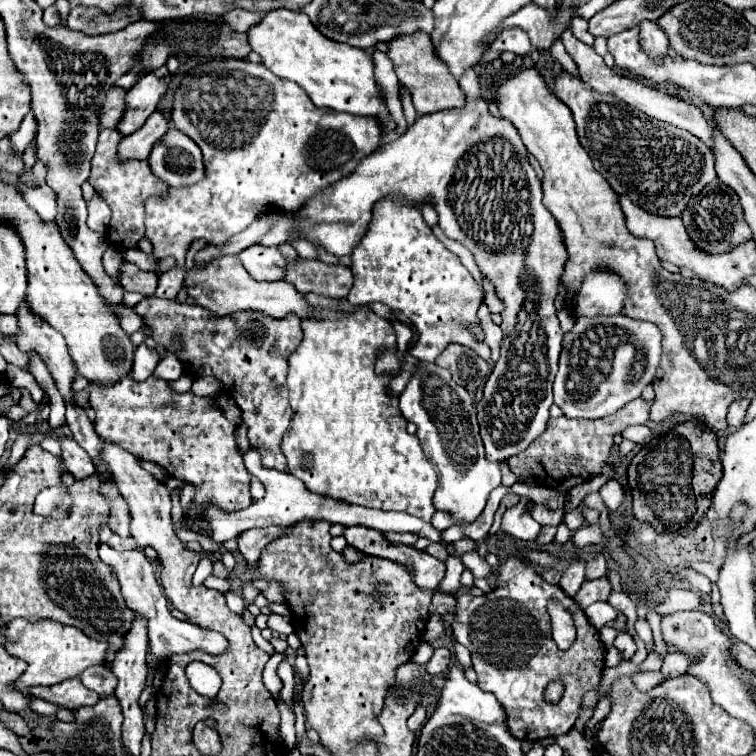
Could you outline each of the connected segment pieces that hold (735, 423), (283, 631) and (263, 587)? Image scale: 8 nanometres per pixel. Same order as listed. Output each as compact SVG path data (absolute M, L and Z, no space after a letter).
M746 398L732 402L730 408L728 408L728 426L740 428L742 422L744 422L744 416L746 416L748 406L750 406L750 400L746 400Z
M270 614L268 618L268 628L280 636L288 636L294 632L294 626L292 626L292 620L290 616L278 616L278 614Z
M256 580L256 588L258 588L260 592L264 592L264 596L266 596L270 602L284 602L284 598L282 598L282 586L280 586L280 584Z

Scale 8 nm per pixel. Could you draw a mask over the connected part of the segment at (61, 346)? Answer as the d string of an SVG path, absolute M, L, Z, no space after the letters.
M22 304L18 310L18 326L20 326L18 348L22 352L36 350L40 354L40 358L46 362L66 406L72 404L70 384L76 378L76 374L74 374L74 366L70 360L66 342L60 336L60 332L56 332L46 322L42 322L32 312L28 312L26 304Z

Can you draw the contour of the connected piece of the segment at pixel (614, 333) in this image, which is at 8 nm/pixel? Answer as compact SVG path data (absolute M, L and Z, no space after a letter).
M622 314L580 318L574 322L574 328L564 334L562 344L560 370L554 378L554 404L560 406L568 418L604 418L620 410L626 402L638 398L642 388L654 380L662 354L662 332L652 322L634 320Z

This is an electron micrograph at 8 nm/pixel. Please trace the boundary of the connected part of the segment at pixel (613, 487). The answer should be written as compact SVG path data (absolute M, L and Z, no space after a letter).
M608 480L602 488L600 488L600 496L606 504L606 508L610 512L614 512L620 504L622 504L622 484L618 480Z

